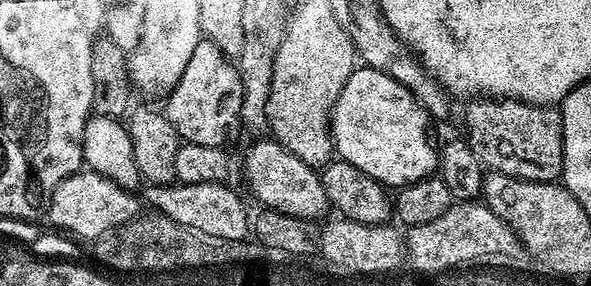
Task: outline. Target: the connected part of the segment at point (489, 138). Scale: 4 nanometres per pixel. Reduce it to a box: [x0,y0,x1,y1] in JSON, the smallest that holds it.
[464,101,564,183]

